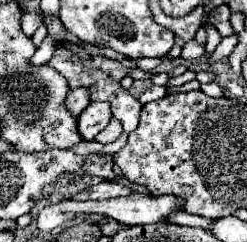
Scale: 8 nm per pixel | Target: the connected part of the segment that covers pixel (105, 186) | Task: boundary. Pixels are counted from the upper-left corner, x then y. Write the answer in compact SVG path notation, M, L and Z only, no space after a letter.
M100 182L88 190L78 192L76 196L72 196L72 200L106 200L106 198L114 198L114 196L126 196L130 194L130 190L118 182Z

